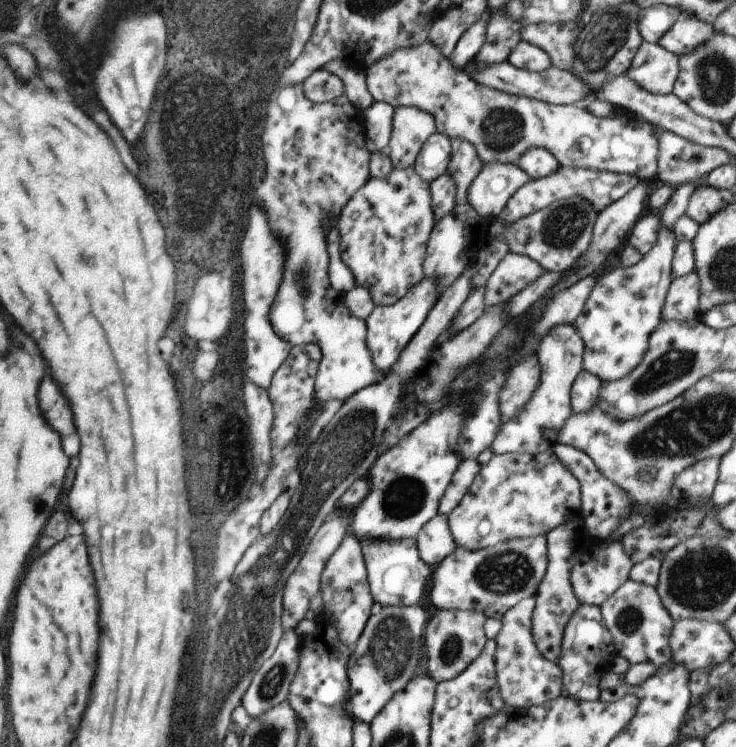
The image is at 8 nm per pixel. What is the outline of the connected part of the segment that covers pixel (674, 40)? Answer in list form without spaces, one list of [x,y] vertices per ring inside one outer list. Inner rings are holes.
[[[679,16],[679,20],[661,36],[657,44],[681,58],[693,54],[713,36],[715,30],[711,24],[703,24],[697,18],[689,18],[689,16]]]

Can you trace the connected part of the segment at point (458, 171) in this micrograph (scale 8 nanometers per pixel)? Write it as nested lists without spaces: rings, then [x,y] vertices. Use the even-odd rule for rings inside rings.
[[[451,140],[451,158],[447,164],[447,174],[453,178],[455,184],[455,204],[467,202],[467,192],[471,188],[471,182],[475,182],[481,170],[483,162],[479,160],[475,146],[471,146],[469,142]]]

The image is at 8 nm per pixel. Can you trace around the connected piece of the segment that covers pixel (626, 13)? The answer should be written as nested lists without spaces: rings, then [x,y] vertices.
[[[625,2],[621,6],[605,8],[603,12],[593,14],[591,20],[583,26],[583,30],[577,32],[577,40],[573,44],[577,58],[573,60],[573,68],[569,72],[591,84],[593,90],[599,90],[603,82],[619,74],[625,74],[631,68],[631,62],[643,44],[643,36],[639,34],[637,24],[639,12],[641,8],[637,6],[637,2]]]

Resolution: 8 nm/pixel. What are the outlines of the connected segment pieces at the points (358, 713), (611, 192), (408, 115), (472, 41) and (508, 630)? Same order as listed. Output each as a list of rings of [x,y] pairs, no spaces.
[[[391,606],[391,608],[379,608],[373,612],[367,620],[367,626],[355,646],[349,654],[347,662],[347,674],[349,674],[349,712],[355,720],[361,720],[365,724],[371,724],[373,718],[387,706],[387,702],[403,690],[409,680],[413,678],[415,664],[421,660],[419,648],[421,648],[421,636],[423,626],[427,620],[425,610],[415,606]]]
[[[559,168],[557,172],[553,172],[547,178],[529,180],[525,186],[521,186],[515,192],[515,196],[507,202],[507,206],[503,208],[503,212],[499,214],[499,222],[515,224],[515,222],[527,218],[529,214],[545,210],[553,202],[559,202],[559,200],[565,200],[565,198],[571,198],[571,196],[585,198],[589,204],[593,204],[593,208],[597,212],[603,212],[607,206],[611,206],[611,204],[619,202],[621,198],[625,198],[637,184],[639,184],[639,178],[633,178],[633,176],[623,176],[623,174],[613,174],[613,172],[597,172],[597,170]]]
[[[395,108],[391,116],[389,144],[385,146],[393,170],[411,168],[423,142],[435,132],[435,118],[429,112],[419,108]]]
[[[479,20],[461,34],[459,42],[455,44],[455,50],[449,56],[449,60],[453,62],[455,68],[465,70],[465,64],[471,62],[475,58],[475,54],[481,50],[481,46],[487,40],[487,36],[485,36],[487,34],[487,24],[489,24],[487,20]]]
[[[527,598],[517,602],[509,608],[501,618],[501,630],[495,636],[497,650],[495,650],[495,672],[497,672],[497,686],[503,696],[503,702],[513,708],[533,708],[541,706],[549,700],[561,696],[563,688],[563,672],[555,662],[549,662],[535,646],[531,634],[531,614],[535,608],[535,598]]]

